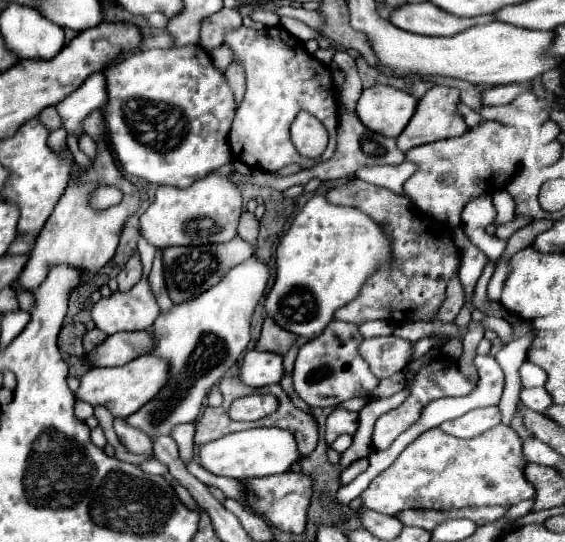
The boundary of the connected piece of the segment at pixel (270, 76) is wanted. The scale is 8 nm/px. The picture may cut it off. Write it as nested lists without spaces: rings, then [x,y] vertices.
[[[241,26],[237,30],[229,30],[223,44],[233,50],[233,60],[243,66],[247,78],[247,92],[237,108],[229,132],[229,146],[233,158],[261,172],[277,172],[289,164],[311,168],[315,160],[293,156],[297,154],[297,150],[289,138],[289,126],[295,120],[297,112],[307,110],[315,118],[319,118],[329,132],[329,146],[321,154],[321,160],[329,160],[335,152],[339,122],[339,92],[333,82],[331,68],[319,62],[313,54],[309,54],[303,42],[291,36],[283,26],[263,30]]]

